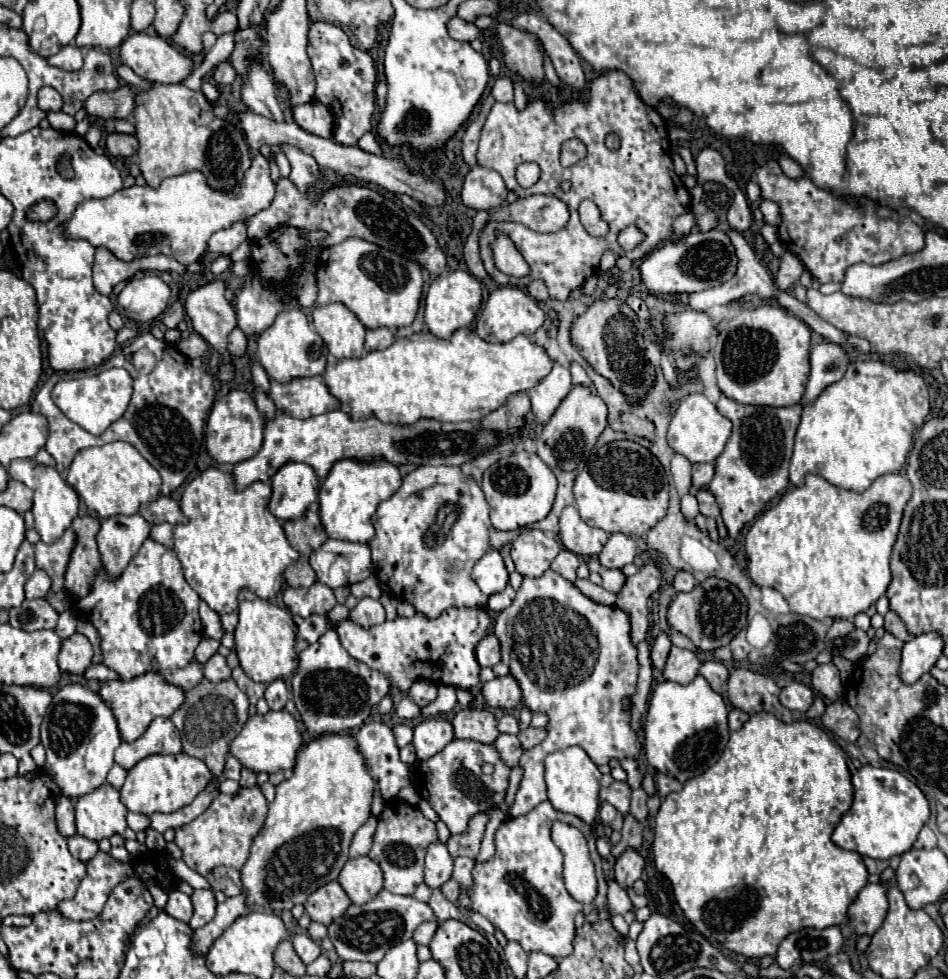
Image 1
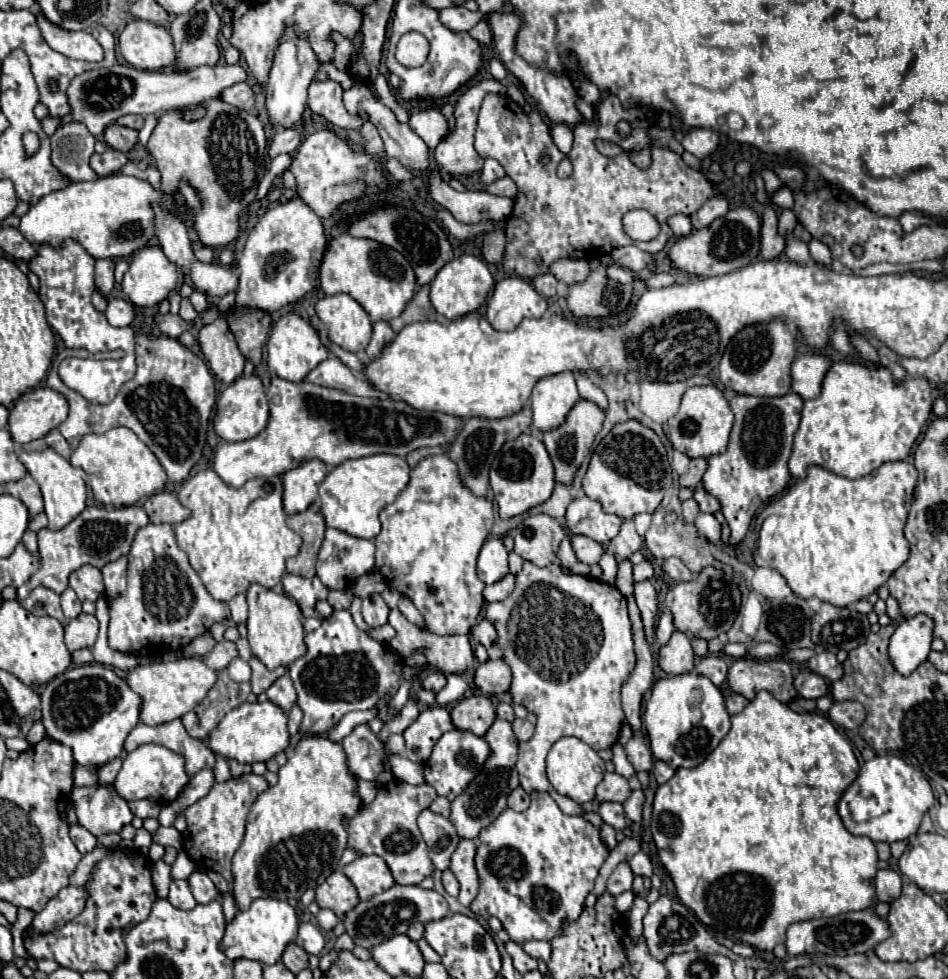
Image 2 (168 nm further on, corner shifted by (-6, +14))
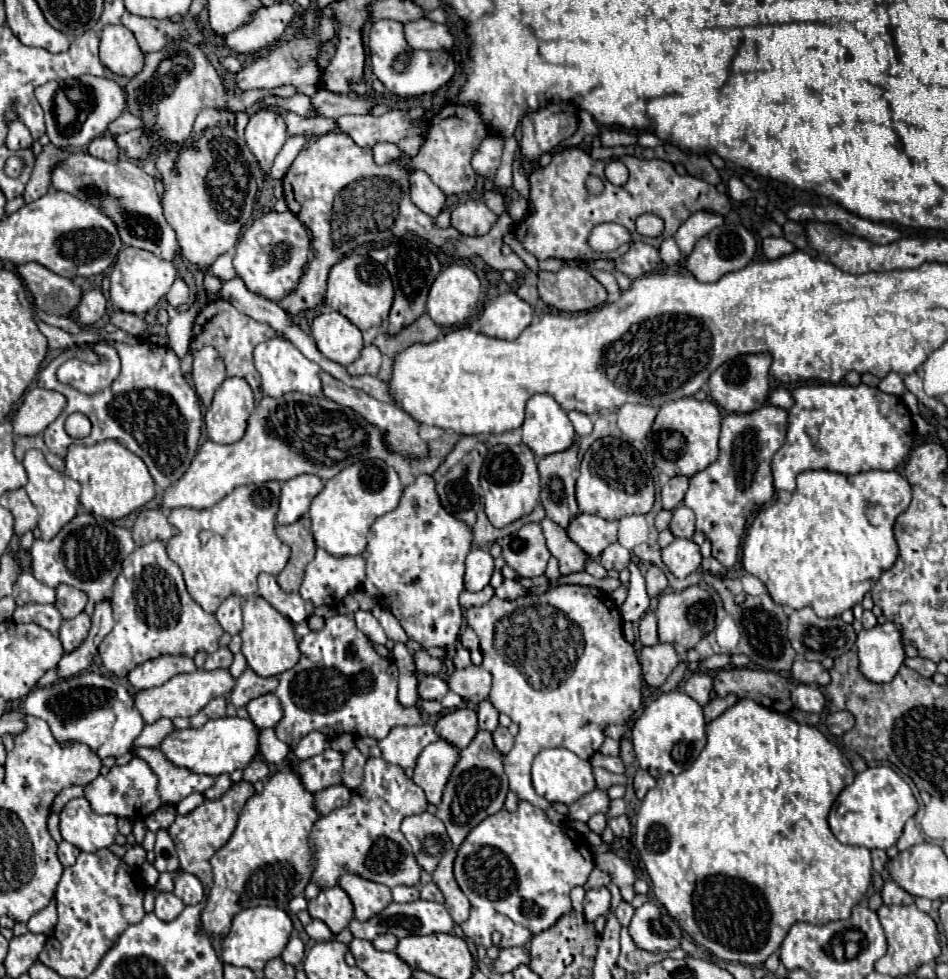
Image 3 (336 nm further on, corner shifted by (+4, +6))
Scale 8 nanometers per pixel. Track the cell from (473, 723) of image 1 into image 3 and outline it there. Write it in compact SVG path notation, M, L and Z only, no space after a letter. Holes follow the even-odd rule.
M458 708L454 712L448 712L436 722L436 734L458 750L468 746L476 736L476 732L478 732L478 718L476 710L470 708Z

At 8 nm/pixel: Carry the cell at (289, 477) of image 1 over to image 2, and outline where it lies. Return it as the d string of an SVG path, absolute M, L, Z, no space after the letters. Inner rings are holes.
M306 460L294 470L284 472L284 510L286 514L296 514L306 510L318 496L318 486L328 474L324 462Z

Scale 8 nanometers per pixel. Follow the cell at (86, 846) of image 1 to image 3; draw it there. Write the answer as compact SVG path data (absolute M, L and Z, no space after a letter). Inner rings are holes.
M62 842L60 846L58 846L58 860L62 862L62 866L72 866L72 862L76 862L76 854L78 854L80 850L76 848L76 846L72 846L72 844L68 844L68 842Z

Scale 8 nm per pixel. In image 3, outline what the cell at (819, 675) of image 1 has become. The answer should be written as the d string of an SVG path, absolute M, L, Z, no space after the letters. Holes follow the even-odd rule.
M808 660L794 662L792 678L802 684L818 684L818 686L826 686L830 682L830 674L820 662L808 662Z

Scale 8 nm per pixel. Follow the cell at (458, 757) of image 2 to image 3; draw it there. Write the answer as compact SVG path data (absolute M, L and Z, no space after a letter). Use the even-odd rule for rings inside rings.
M436 740L420 752L412 780L424 790L426 800L430 804L440 802L442 790L456 762L458 762L458 750L444 740Z

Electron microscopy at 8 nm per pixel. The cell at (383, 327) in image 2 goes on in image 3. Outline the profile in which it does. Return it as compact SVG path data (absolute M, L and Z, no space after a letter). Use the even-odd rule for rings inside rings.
M370 344L370 346L362 348L360 358L358 358L356 362L352 362L346 370L348 370L348 374L352 374L352 376L378 374L380 364L382 364L382 354L380 354L380 350L378 350L374 344Z

